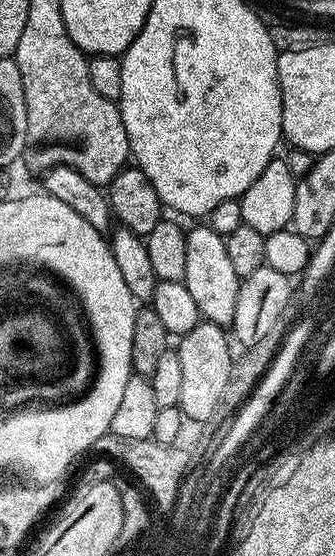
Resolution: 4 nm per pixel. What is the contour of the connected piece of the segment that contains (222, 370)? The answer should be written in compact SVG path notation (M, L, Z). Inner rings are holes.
M201 320L198 325L179 338L175 349L181 362L183 385L179 400L181 413L202 424L207 423L211 412L215 412L218 399L222 397L235 354L229 351L231 338L222 327L213 322Z

